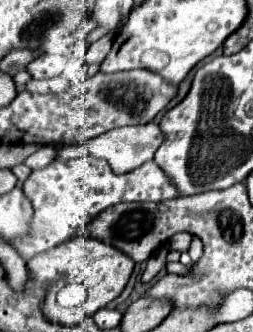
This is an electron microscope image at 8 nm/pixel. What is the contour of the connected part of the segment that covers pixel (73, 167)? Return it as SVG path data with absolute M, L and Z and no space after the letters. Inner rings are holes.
M82 156L74 160L54 160L46 168L34 170L26 180L26 196L34 208L34 228L30 240L26 240L22 248L16 248L24 260L70 240L78 228L86 226L108 206L120 202L164 202L178 198L180 192L154 160L132 172L114 174L106 160Z

